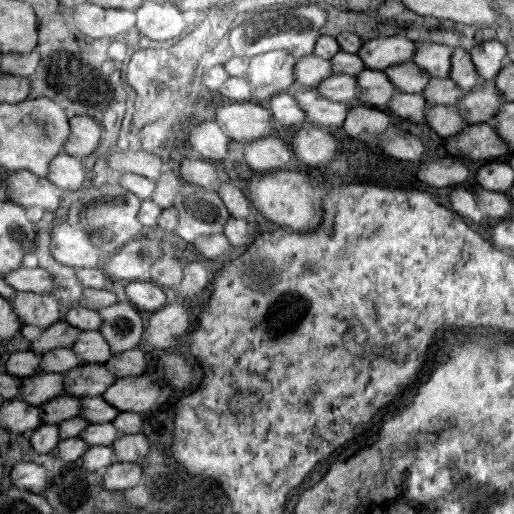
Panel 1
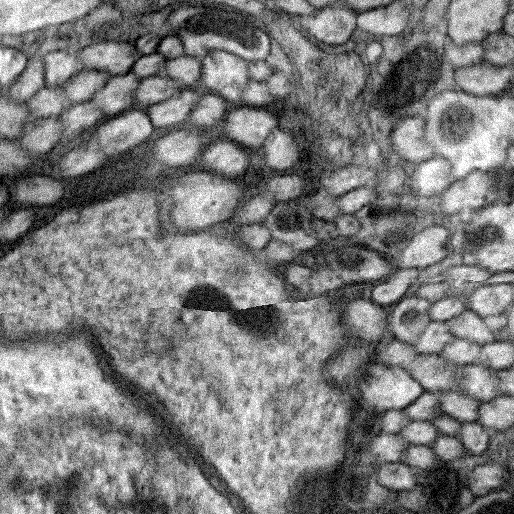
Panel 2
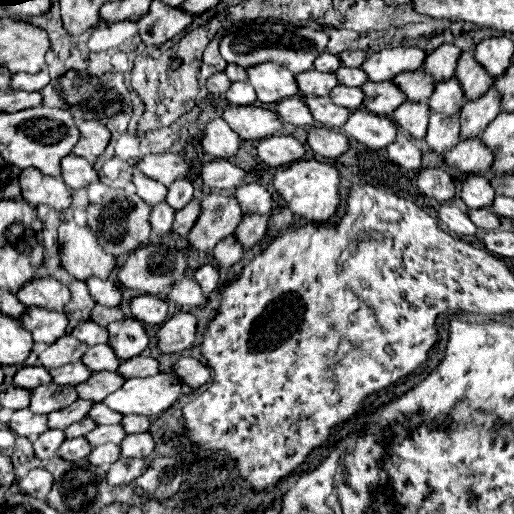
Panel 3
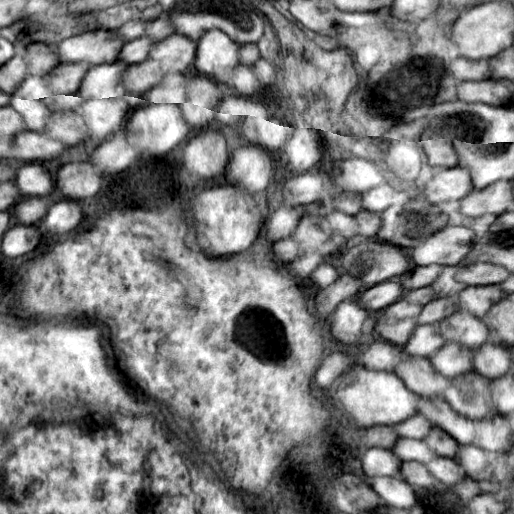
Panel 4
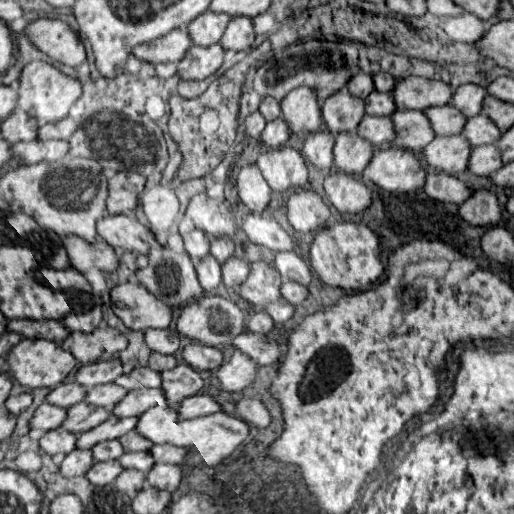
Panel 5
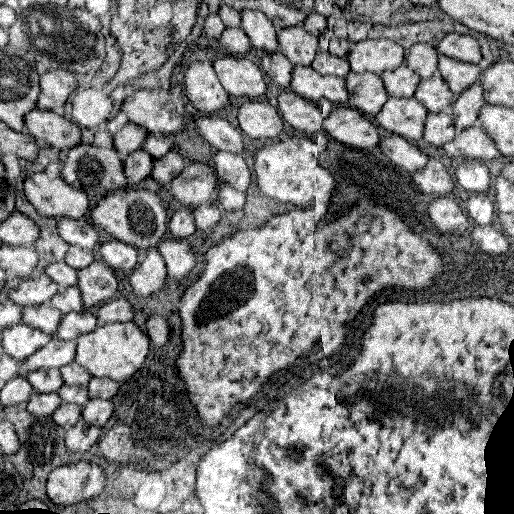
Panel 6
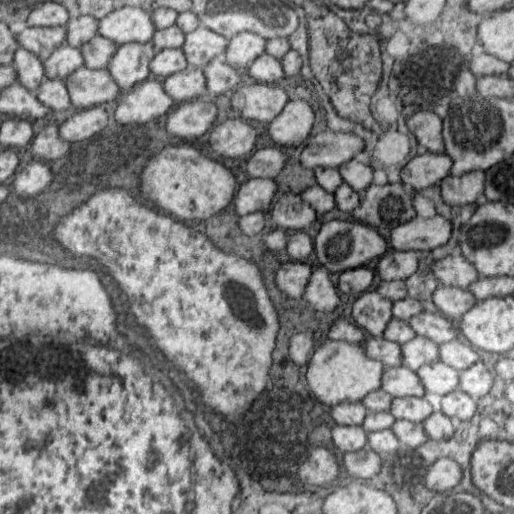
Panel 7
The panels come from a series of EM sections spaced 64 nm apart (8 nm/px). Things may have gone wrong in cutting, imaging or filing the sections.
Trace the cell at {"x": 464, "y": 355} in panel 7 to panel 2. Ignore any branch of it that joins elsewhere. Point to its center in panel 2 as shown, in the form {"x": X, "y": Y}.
{"x": 500, "y": 355}

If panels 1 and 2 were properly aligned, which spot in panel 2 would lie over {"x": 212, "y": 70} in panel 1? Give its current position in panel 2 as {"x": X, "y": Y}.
{"x": 285, "y": 76}

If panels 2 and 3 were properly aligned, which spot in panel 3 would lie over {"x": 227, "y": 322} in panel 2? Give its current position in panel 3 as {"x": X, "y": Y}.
{"x": 302, "y": 332}

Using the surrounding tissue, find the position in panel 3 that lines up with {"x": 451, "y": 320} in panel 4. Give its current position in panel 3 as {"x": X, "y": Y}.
{"x": 78, "y": 344}

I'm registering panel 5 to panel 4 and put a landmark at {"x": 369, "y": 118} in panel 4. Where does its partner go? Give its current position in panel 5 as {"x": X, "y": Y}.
{"x": 154, "y": 162}

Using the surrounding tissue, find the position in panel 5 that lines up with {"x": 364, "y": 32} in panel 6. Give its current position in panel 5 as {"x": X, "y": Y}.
{"x": 413, "y": 69}

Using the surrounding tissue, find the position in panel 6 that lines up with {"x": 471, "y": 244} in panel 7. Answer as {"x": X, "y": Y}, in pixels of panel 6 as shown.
{"x": 9, "y": 200}

